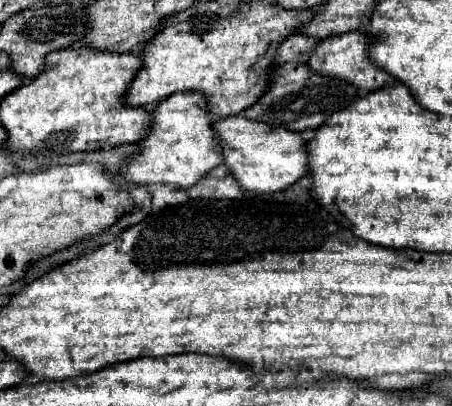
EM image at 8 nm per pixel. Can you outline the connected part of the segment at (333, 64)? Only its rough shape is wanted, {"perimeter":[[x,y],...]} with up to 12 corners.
{"perimeter":[[363,32],[335,34],[307,60],[313,74],[377,90],[393,78],[367,58]]}

